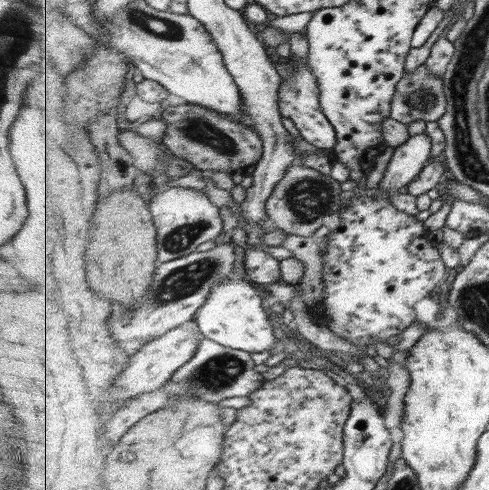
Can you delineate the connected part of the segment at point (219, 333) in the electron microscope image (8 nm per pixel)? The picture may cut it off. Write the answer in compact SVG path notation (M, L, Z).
M245 278L223 280L217 286L213 286L208 302L198 310L194 319L204 337L232 349L255 354L271 350L277 342L275 327L263 308L263 298L258 286Z

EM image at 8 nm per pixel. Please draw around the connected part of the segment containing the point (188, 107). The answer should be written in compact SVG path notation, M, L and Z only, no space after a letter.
M184 102L182 105L168 106L162 112L161 118L167 123L164 143L170 152L187 158L199 170L247 173L262 160L264 142L258 131L216 110Z

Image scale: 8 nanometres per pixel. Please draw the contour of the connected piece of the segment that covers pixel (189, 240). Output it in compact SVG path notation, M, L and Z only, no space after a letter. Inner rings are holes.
M181 186L164 188L151 198L150 209L158 226L159 263L172 262L191 254L209 240L221 236L225 226L221 209L211 202L207 192Z

